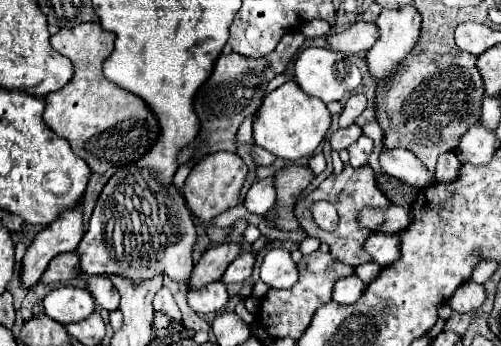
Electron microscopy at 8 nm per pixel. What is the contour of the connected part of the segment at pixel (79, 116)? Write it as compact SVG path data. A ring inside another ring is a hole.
M81 23L73 29L61 29L51 35L51 47L71 59L75 75L63 89L45 97L43 121L55 135L71 143L75 155L79 155L93 173L121 169L141 159L161 133L157 117L141 97L105 79L103 61L111 55L113 43L115 33L105 31L101 23Z

